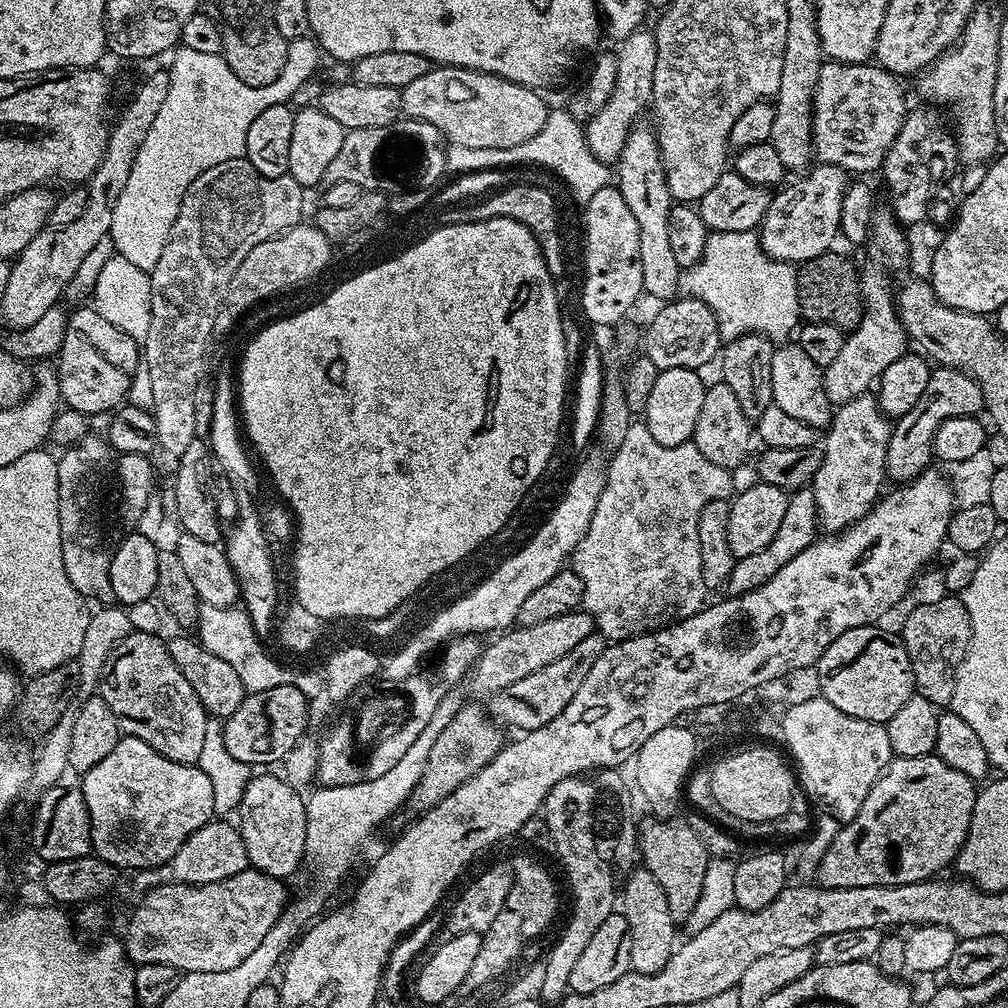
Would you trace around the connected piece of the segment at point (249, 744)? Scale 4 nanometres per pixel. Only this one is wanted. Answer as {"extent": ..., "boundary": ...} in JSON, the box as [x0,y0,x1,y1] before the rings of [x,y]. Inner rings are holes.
{"extent":[222,684,308,766],"boundary":[[[296,684],[270,686],[270,690],[248,692],[242,706],[223,721],[222,731],[226,750],[238,762],[249,766],[256,764],[279,765],[294,746],[305,739],[308,728],[308,696]]]}

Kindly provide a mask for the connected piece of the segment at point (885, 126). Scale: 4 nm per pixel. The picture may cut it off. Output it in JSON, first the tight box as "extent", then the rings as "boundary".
{"extent":[812,59,910,174],"boundary":[[[829,59],[820,68],[816,92],[812,95],[812,151],[822,164],[833,164],[849,174],[883,169],[884,159],[902,130],[910,104],[904,101],[904,88],[899,79],[875,62],[843,64]]]}

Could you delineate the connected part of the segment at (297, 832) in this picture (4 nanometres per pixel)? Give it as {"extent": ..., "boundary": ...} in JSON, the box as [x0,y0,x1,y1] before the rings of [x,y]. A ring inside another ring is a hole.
{"extent":[238,775,306,878],"boundary":[[[253,775],[240,799],[238,809],[238,827],[240,837],[244,840],[248,863],[259,872],[265,872],[277,878],[289,878],[304,863],[304,847],[306,846],[306,804],[305,797],[299,796],[297,789],[284,779],[283,775]]]}

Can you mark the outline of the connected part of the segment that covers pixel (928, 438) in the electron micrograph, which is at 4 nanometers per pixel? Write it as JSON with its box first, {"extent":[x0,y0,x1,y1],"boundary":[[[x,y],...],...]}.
{"extent":[886,366,984,482],"boundary":[[[936,366],[932,368],[930,382],[926,382],[926,390],[922,390],[922,398],[914,402],[914,410],[899,417],[892,424],[892,437],[888,443],[886,462],[887,479],[892,482],[907,482],[929,471],[933,463],[932,443],[934,434],[938,434],[938,426],[951,416],[976,416],[983,413],[984,395],[973,376],[967,376],[959,368]]]}

